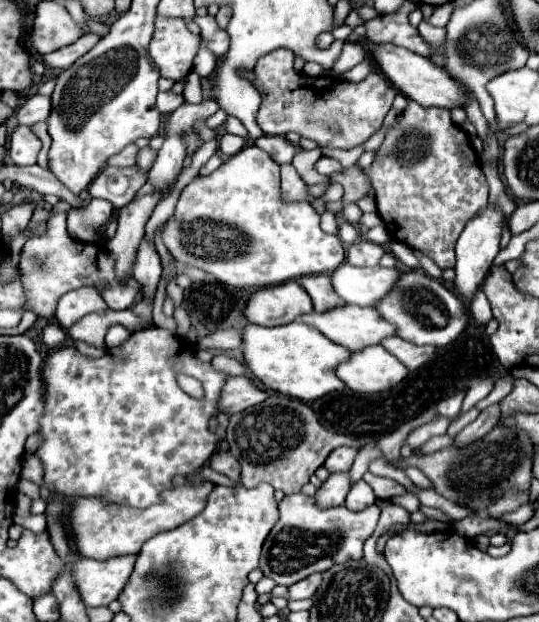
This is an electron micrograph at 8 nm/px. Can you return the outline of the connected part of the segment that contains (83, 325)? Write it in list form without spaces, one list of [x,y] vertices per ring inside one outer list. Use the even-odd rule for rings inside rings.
[[[108,309],[103,313],[89,313],[85,317],[81,317],[77,323],[73,323],[67,329],[67,333],[71,335],[73,341],[85,341],[85,343],[101,349],[101,347],[105,347],[105,341],[103,341],[105,331],[113,323],[121,323],[129,331],[141,329],[141,319],[137,315],[133,315],[131,309],[125,309],[125,311]]]

